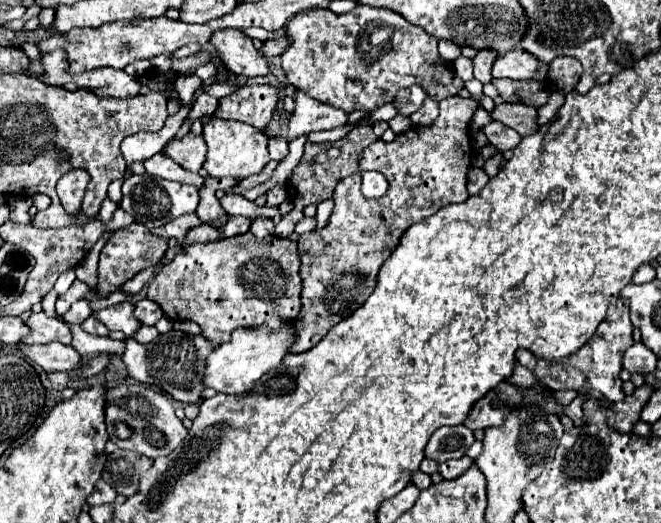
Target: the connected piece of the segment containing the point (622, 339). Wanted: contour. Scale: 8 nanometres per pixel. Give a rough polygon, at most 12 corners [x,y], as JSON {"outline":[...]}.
{"outline":[[611,305],[595,335],[557,363],[515,357],[553,391],[587,387],[615,403],[633,345],[627,307]]}

